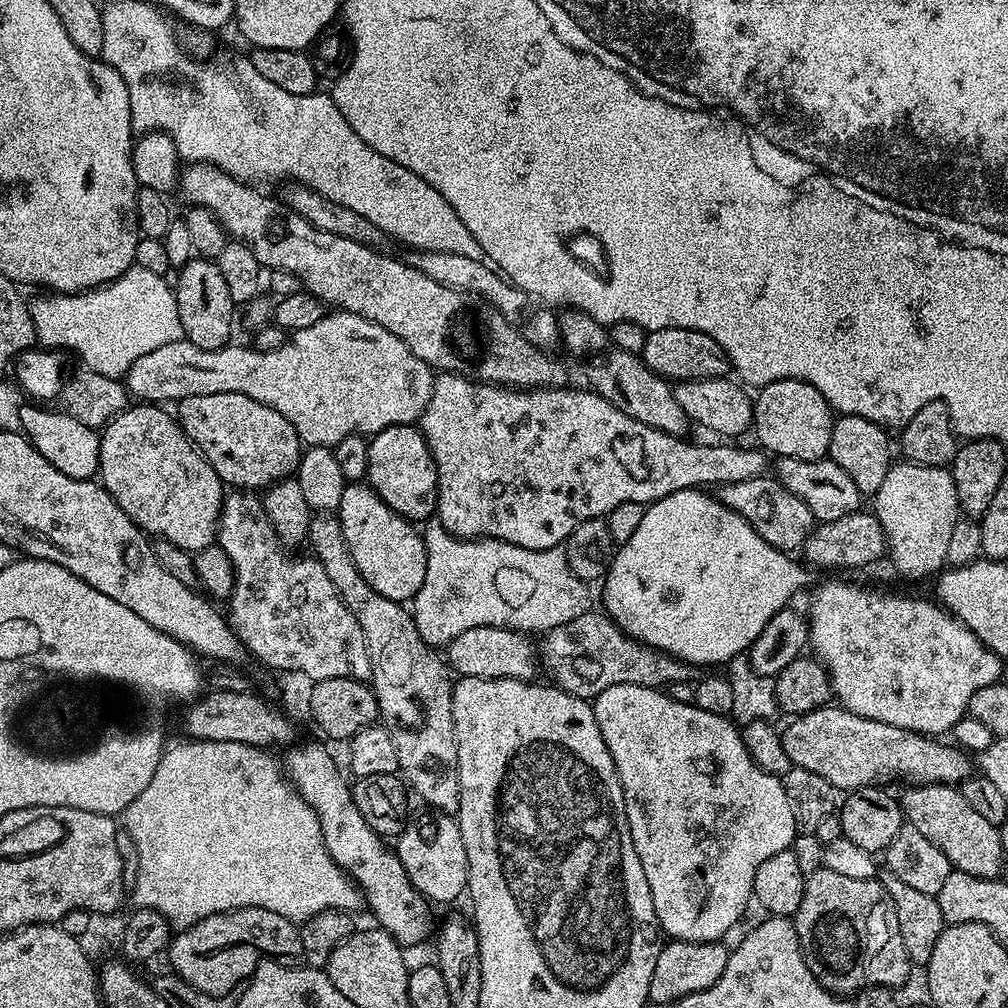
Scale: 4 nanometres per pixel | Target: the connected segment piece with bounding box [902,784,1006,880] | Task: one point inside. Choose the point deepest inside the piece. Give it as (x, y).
(972, 845)

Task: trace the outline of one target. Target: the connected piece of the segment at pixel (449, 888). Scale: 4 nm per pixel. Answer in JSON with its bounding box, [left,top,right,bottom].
[394,810,468,905]

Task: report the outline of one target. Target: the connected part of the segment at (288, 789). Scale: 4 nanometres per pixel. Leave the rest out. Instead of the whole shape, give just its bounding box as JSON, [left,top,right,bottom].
[122,740,362,930]

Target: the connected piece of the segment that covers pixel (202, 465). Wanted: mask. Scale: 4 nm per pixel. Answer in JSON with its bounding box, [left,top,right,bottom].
[99,402,226,554]

